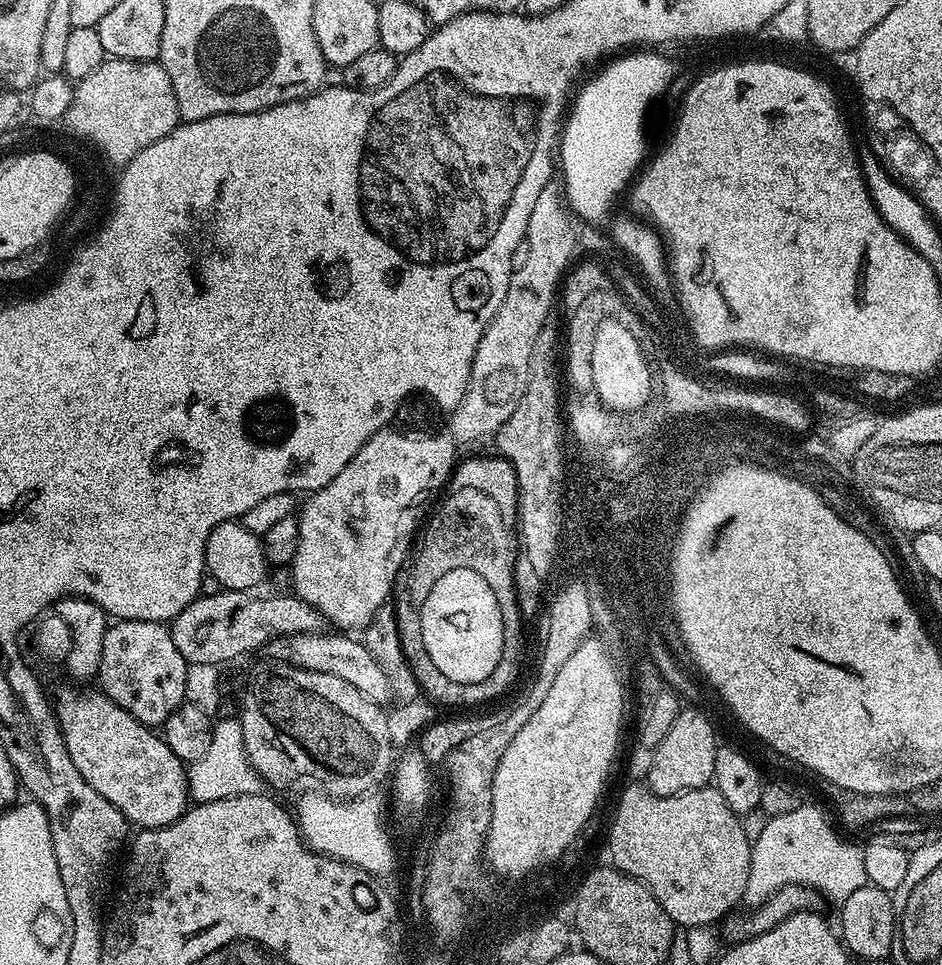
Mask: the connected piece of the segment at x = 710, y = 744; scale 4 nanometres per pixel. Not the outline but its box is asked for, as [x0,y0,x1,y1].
[646,712,718,796]

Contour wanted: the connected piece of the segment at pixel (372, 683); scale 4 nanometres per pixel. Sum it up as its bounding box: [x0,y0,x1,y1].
[266,631,394,706]

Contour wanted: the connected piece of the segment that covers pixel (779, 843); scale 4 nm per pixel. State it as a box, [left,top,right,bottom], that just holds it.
[743,802,868,910]

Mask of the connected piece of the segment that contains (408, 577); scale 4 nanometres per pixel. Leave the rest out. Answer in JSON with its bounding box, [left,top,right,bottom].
[394,490,524,708]

